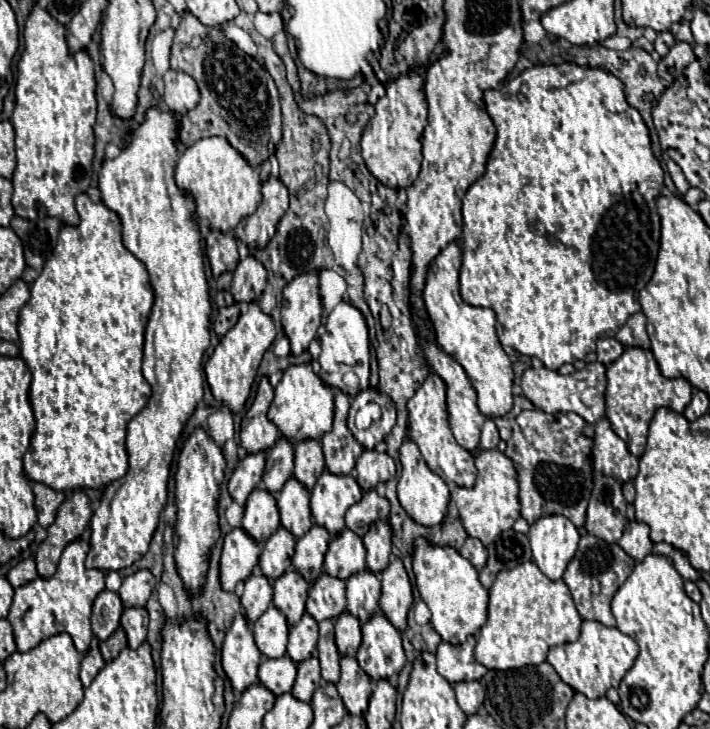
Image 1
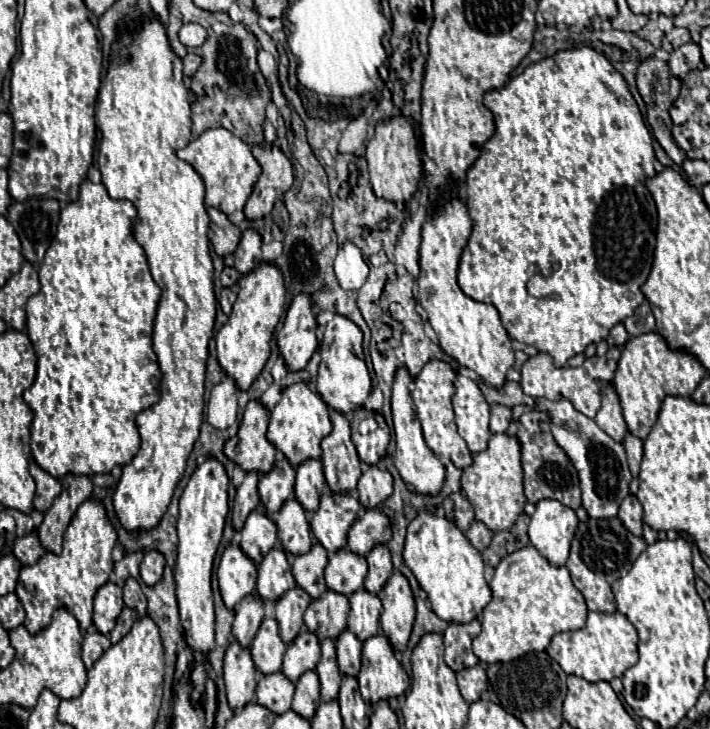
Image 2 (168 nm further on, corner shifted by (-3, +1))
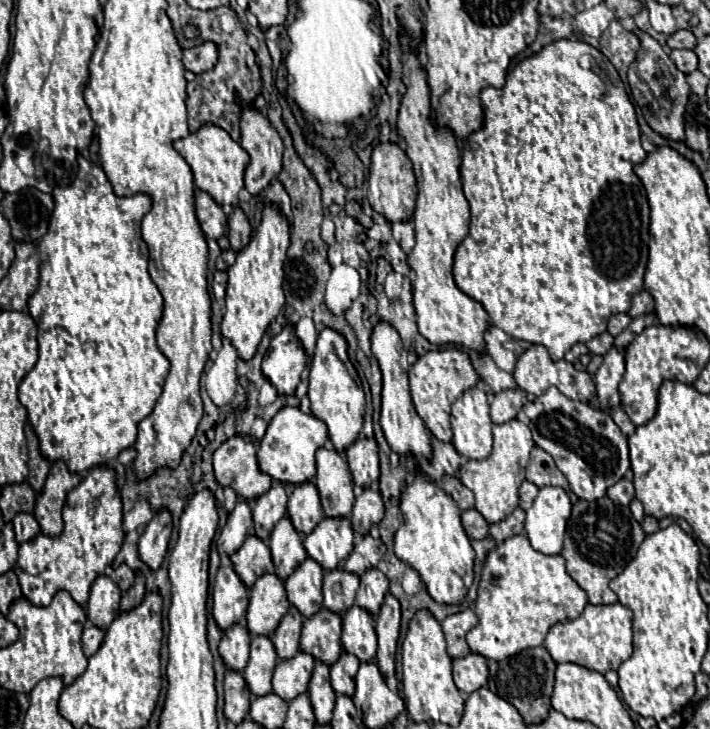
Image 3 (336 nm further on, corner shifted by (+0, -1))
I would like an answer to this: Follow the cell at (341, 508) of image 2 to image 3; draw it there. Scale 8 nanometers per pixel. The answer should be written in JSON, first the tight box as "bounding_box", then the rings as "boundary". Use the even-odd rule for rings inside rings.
{"bounding_box":[304,519,354,569],"boundary":[[[328,519],[304,537],[304,549],[308,557],[314,557],[322,569],[338,569],[342,561],[352,553],[354,531],[348,519]]]}

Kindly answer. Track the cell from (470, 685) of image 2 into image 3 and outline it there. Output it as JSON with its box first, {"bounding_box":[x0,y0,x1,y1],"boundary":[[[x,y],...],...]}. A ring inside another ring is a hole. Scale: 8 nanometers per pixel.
{"bounding_box":[452,653,488,693],"boundary":[[[468,653],[466,657],[458,657],[452,661],[454,683],[462,693],[472,693],[486,685],[488,679],[488,661],[478,653]]]}

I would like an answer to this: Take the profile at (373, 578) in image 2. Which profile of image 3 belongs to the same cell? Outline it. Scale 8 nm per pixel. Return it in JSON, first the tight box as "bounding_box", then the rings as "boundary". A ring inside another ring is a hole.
{"bounding_box":[356,569,388,615],"boundary":[[[370,569],[360,575],[360,587],[356,593],[356,605],[366,609],[370,615],[378,615],[380,605],[384,603],[384,595],[388,593],[388,579],[382,571]]]}

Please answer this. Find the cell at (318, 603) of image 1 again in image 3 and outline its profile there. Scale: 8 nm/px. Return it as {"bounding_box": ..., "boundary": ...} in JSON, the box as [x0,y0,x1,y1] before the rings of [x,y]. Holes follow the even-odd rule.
{"bounding_box":[300,609,342,667],"boundary":[[[322,609],[314,617],[304,621],[300,651],[312,655],[316,661],[322,661],[324,665],[330,667],[342,655],[340,633],[342,633],[340,615]]]}

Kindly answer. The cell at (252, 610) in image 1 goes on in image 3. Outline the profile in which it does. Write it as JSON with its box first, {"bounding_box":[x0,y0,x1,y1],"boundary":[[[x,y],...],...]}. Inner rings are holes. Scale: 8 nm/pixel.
{"bounding_box":[218,625,250,673],"boundary":[[[232,625],[230,629],[226,629],[218,645],[226,669],[242,673],[248,663],[248,647],[250,647],[250,633],[246,627]]]}

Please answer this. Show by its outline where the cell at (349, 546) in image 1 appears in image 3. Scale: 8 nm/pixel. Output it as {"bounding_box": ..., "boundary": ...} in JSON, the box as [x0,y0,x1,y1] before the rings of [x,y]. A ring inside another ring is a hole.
{"bounding_box":[324,569,358,615],"boundary":[[[344,569],[324,571],[324,607],[342,615],[354,605],[358,577]]]}

